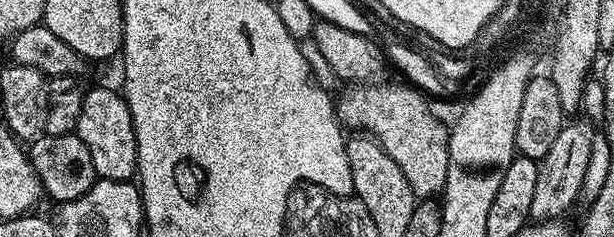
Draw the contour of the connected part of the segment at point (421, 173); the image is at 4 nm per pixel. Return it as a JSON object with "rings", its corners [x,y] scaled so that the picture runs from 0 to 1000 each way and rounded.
{"rings":[[[598,338],[594,346],[573,346],[559,359],[559,380],[547,397],[547,477],[552,515],[559,536],[573,544],[577,557],[588,557],[591,570],[611,582],[651,692],[651,726],[664,759],[671,793],[676,840],[700,844],[708,827],[718,823],[721,793],[730,759],[730,624],[733,620],[733,570],[730,532],[718,515],[710,485],[700,468],[695,418],[686,380],[666,359],[648,346],[616,346],[617,338]]]}

